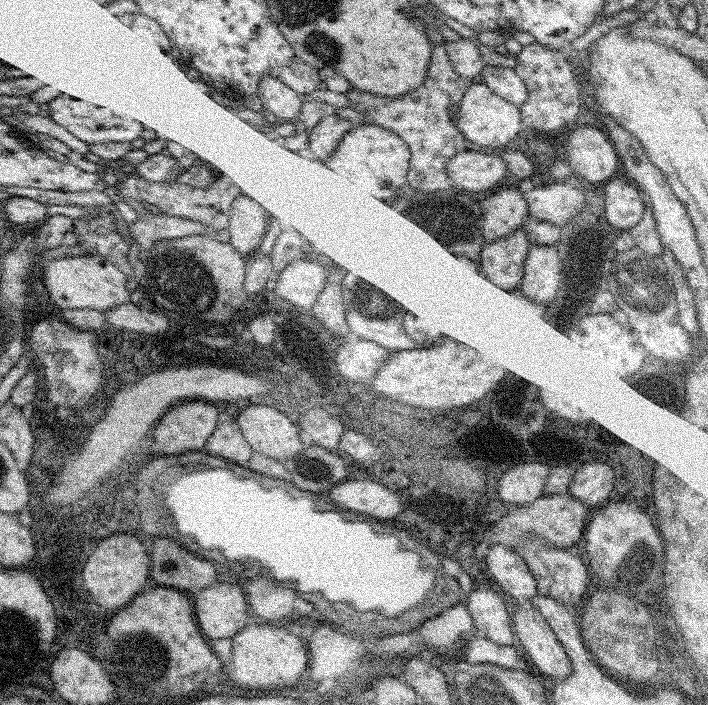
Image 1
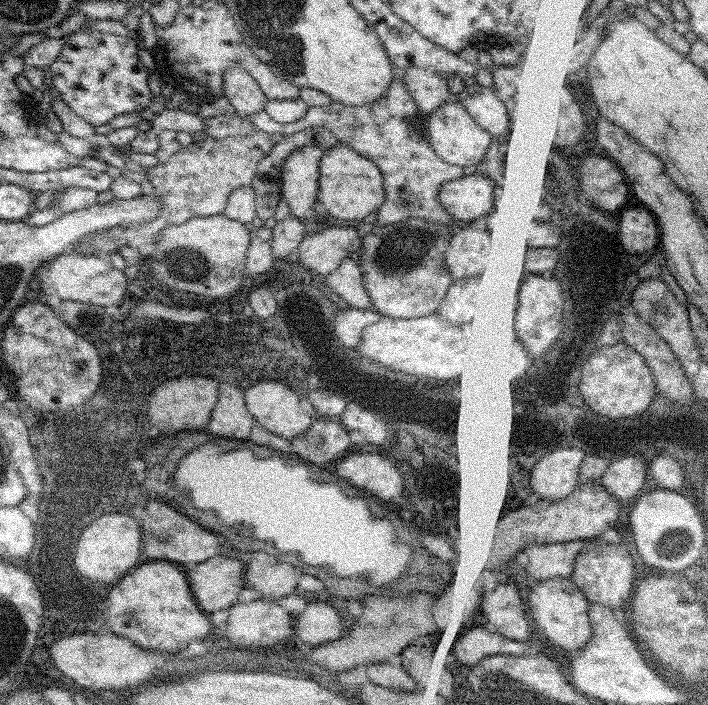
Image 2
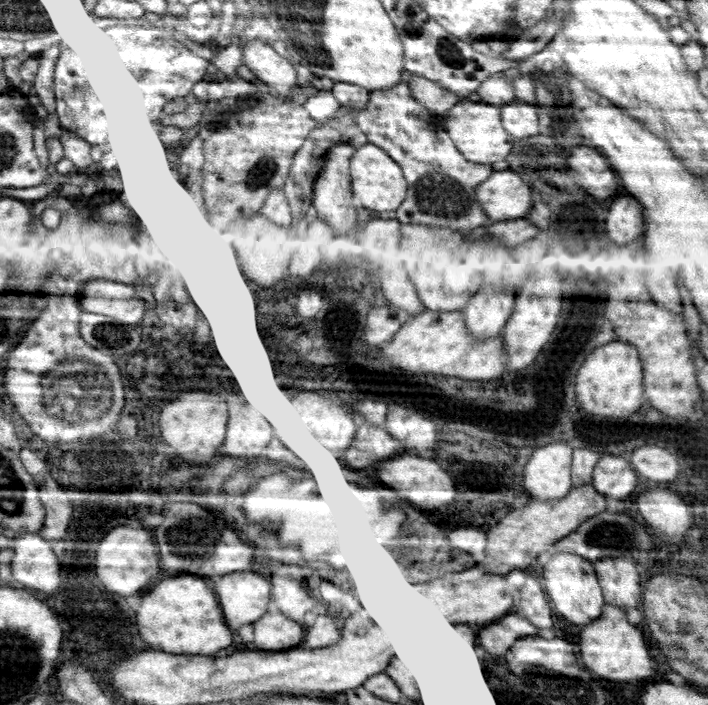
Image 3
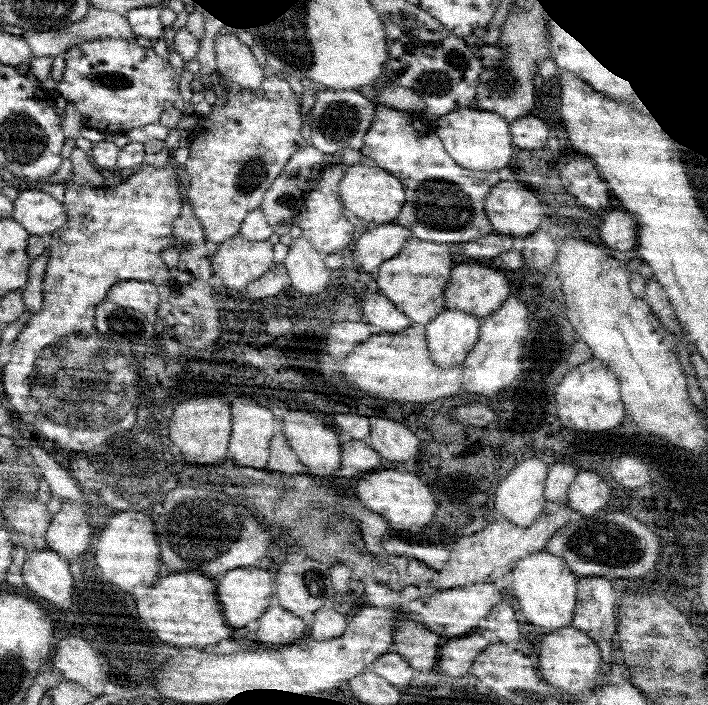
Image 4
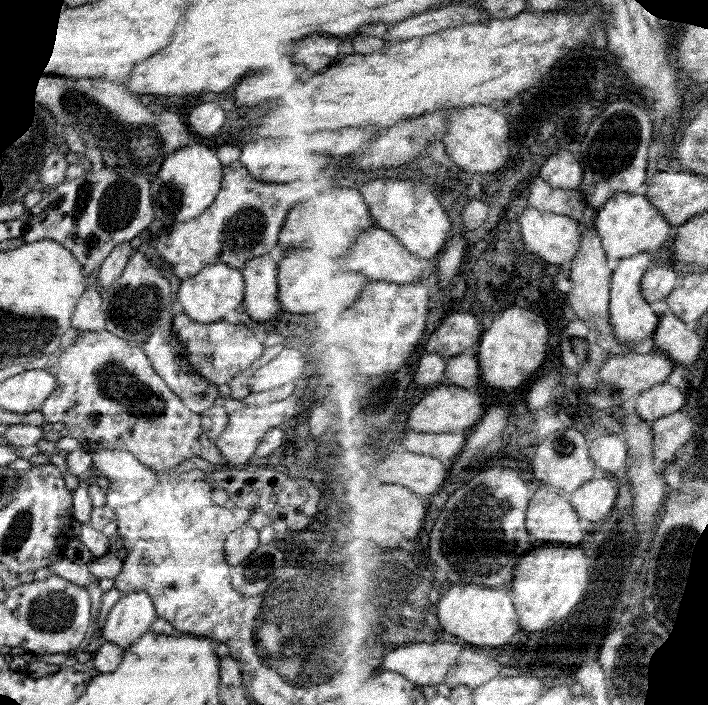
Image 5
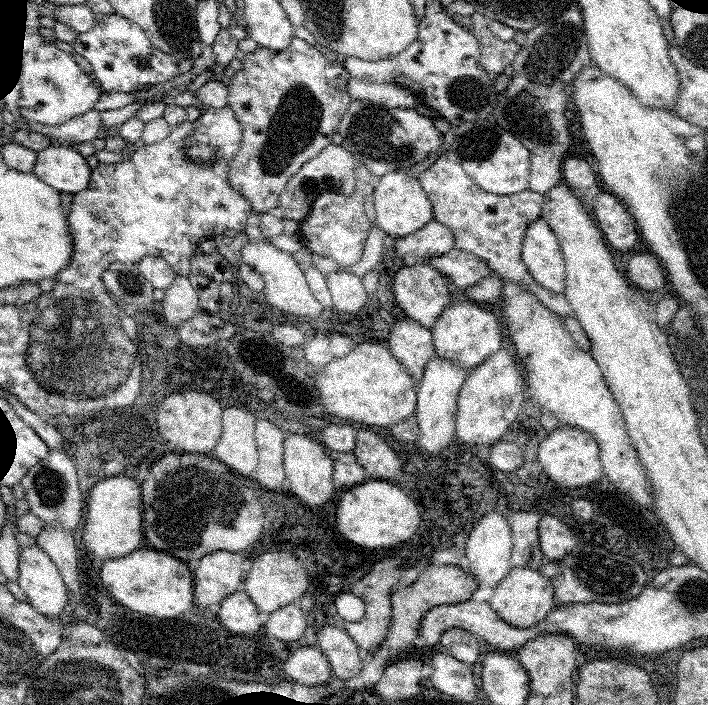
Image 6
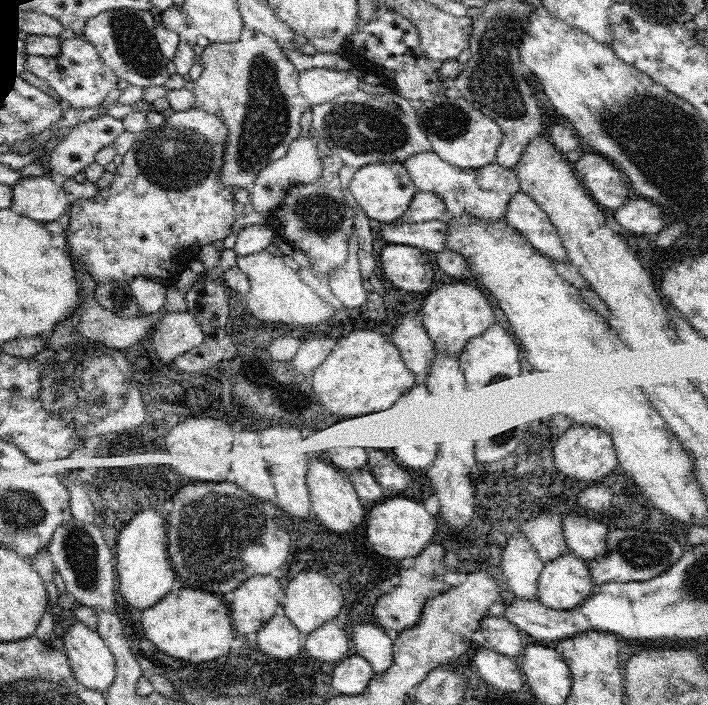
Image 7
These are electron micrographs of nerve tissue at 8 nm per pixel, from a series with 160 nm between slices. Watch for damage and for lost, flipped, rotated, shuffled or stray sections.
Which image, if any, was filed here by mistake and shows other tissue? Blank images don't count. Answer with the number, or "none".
none

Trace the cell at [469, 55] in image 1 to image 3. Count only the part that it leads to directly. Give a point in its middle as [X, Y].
[432, 96]

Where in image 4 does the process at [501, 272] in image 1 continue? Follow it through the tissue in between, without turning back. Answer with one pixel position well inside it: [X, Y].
[450, 336]

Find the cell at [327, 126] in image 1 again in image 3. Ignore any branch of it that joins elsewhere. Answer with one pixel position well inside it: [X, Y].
[331, 192]

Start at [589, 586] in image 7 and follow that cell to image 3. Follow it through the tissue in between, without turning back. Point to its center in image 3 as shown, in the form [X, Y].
[572, 586]

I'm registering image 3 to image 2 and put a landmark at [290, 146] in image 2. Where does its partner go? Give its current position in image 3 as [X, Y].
[321, 137]

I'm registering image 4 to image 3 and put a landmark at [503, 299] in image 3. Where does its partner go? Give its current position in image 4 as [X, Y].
[478, 309]

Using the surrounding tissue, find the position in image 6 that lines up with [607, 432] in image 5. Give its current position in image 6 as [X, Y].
[308, 616]

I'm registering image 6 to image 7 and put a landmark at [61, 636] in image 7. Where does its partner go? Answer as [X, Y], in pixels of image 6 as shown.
[25, 573]

